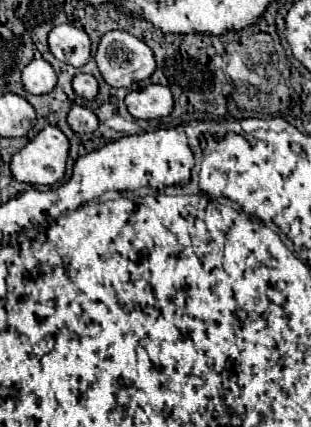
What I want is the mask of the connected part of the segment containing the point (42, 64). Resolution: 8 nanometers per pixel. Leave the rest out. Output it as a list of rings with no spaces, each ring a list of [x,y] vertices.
[[[43,58],[29,62],[21,72],[21,84],[29,94],[47,94],[57,84],[55,70]]]

